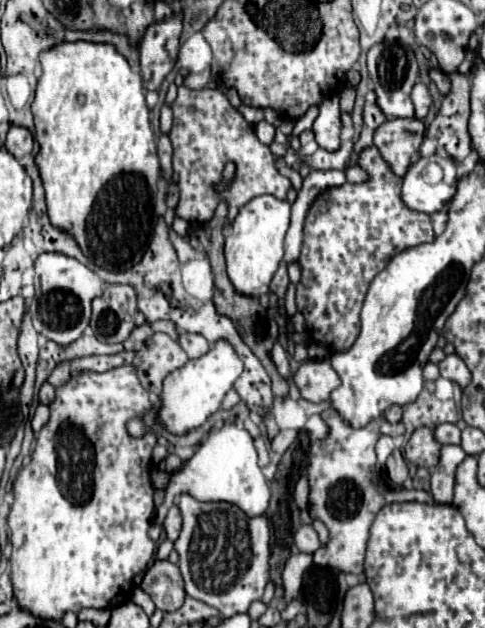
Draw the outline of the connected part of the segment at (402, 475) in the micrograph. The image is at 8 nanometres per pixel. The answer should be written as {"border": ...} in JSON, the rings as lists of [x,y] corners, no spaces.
{"border":[[[395,449],[389,459],[387,459],[387,473],[389,473],[389,479],[397,485],[403,485],[403,481],[409,477],[409,471],[407,471],[407,463],[401,455],[399,449]]]}

